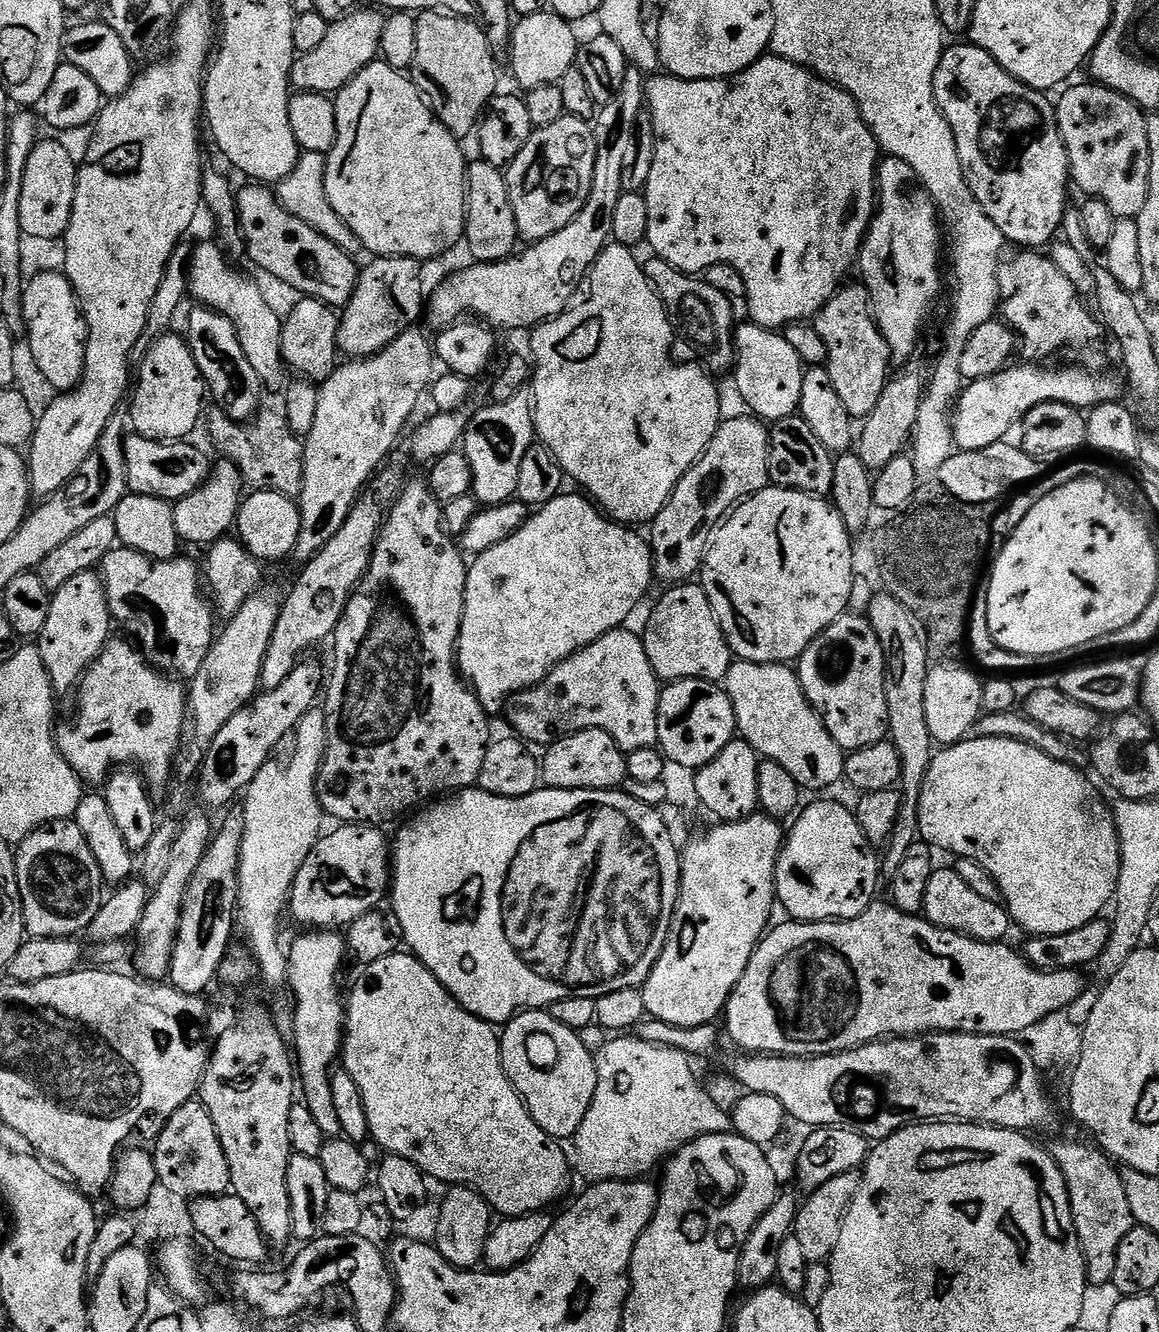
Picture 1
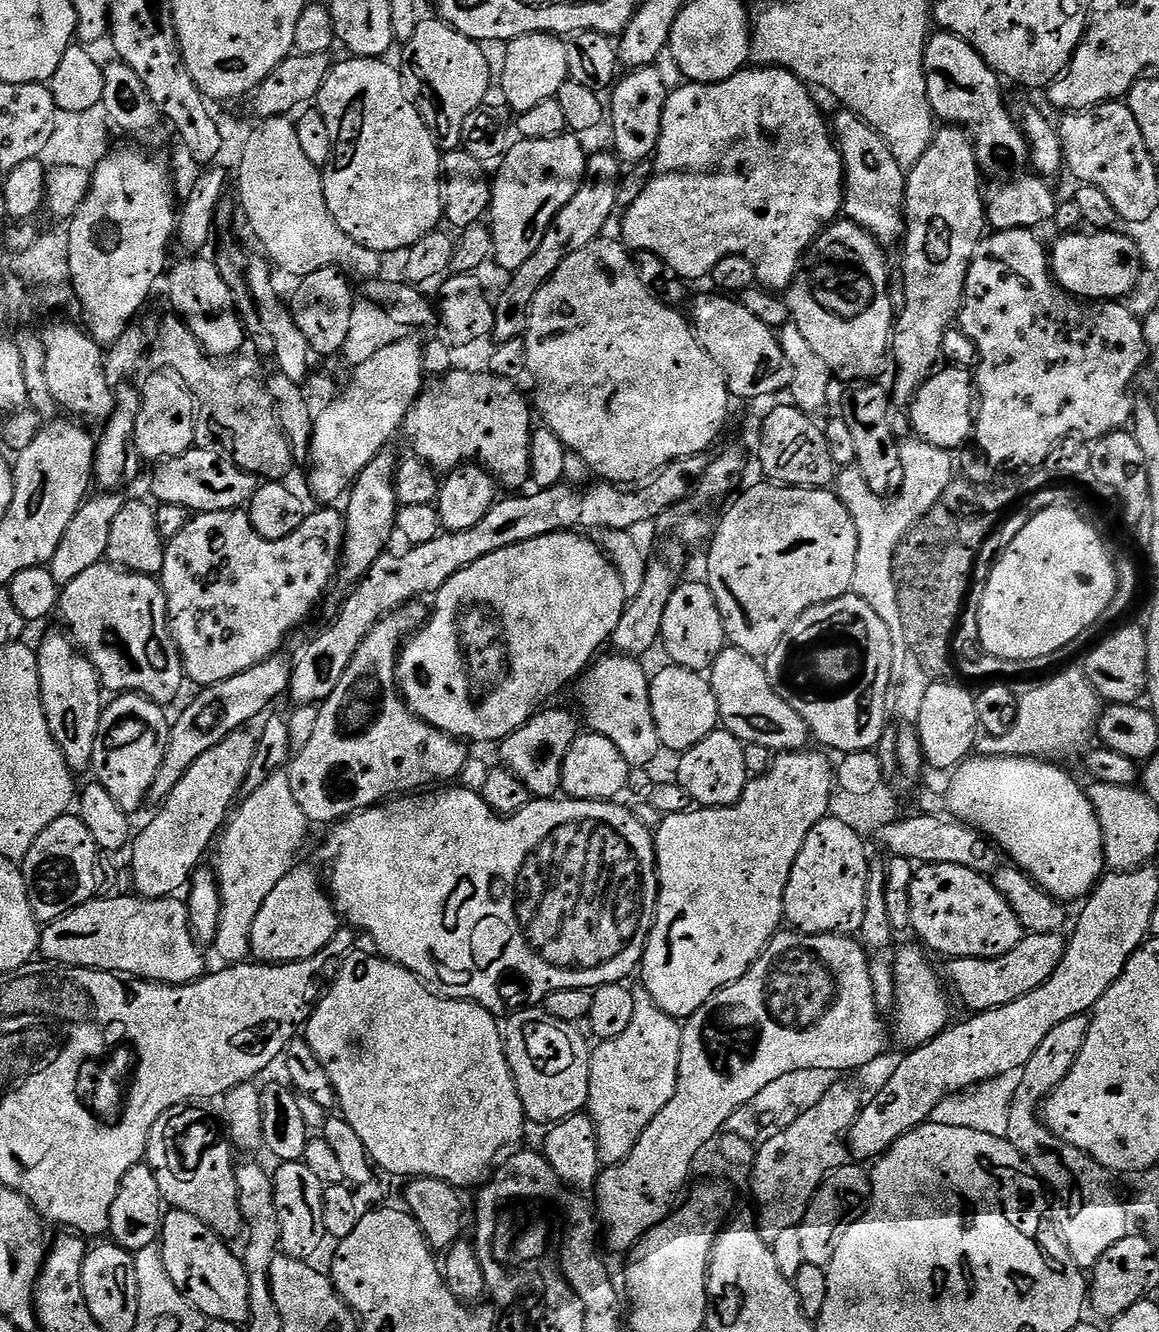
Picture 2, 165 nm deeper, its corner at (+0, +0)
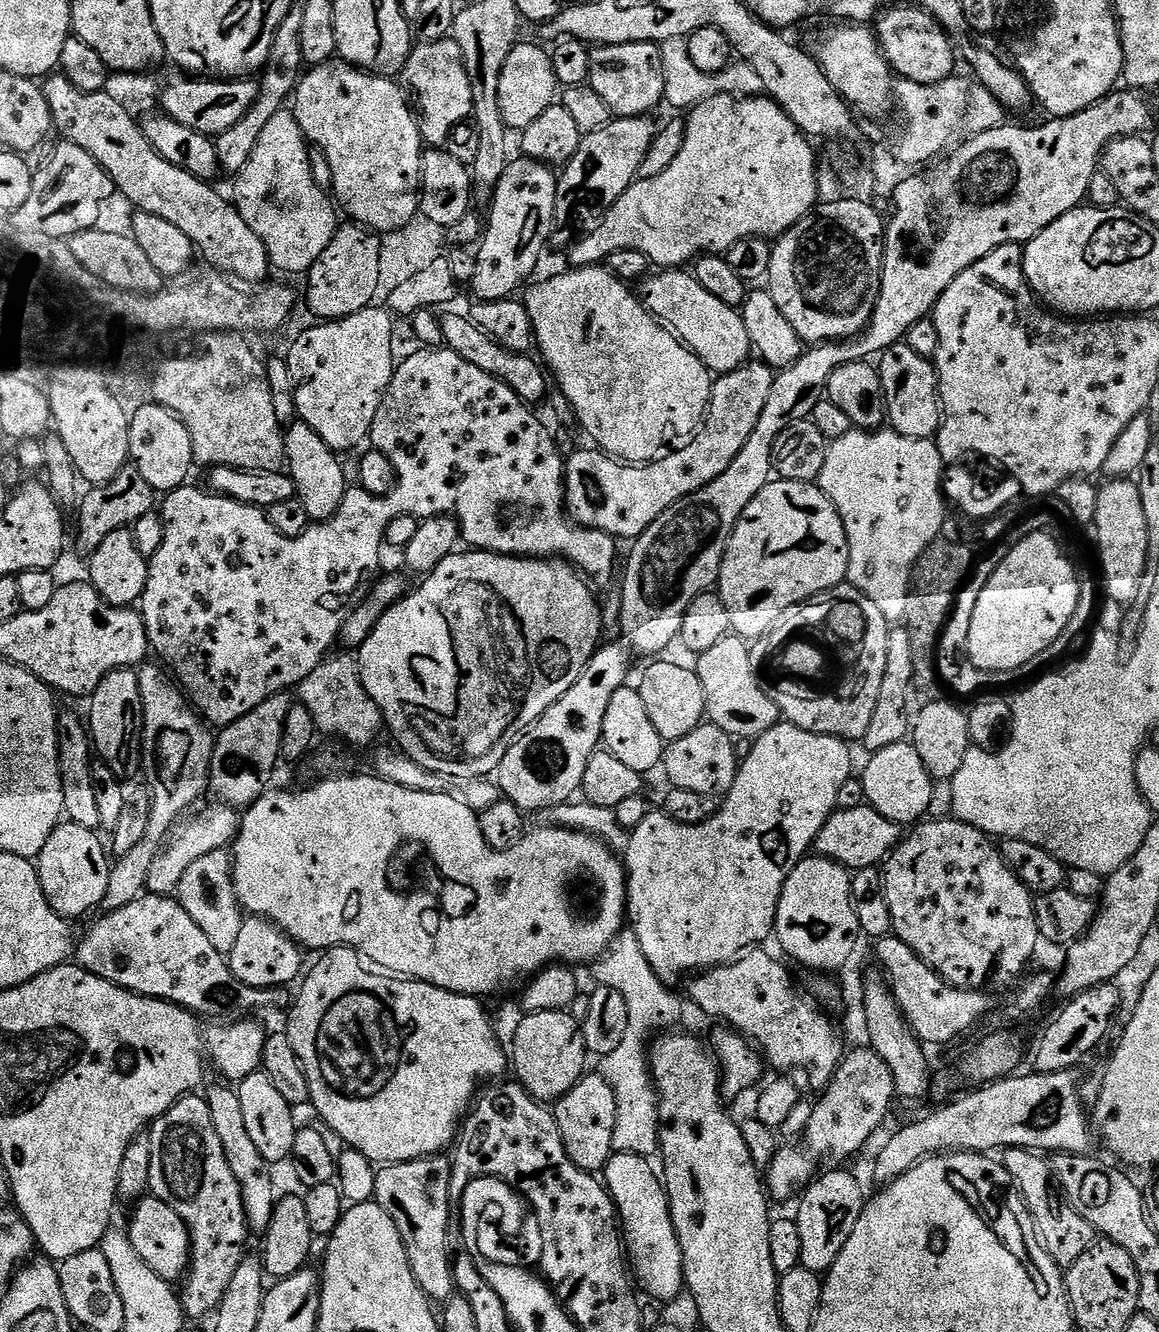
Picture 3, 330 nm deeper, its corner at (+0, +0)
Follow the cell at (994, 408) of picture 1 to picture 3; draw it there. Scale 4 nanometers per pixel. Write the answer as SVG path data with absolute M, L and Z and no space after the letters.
M901 342L880 353L878 371L891 431L919 440L935 437L942 419L940 381L936 379L935 363L929 357L914 354L906 342Z

